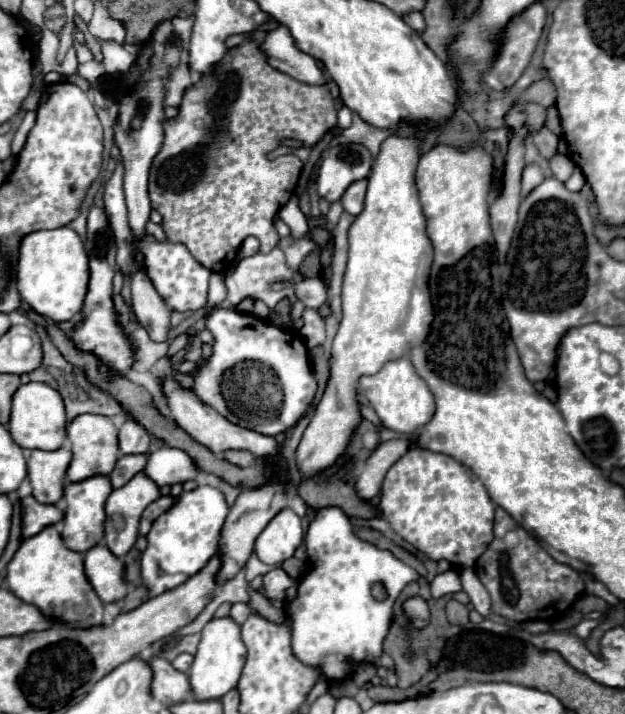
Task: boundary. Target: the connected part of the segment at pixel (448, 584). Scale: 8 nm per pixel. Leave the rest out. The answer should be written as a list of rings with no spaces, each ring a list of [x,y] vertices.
[[[446,570],[446,572],[440,572],[434,576],[434,580],[430,582],[430,590],[432,590],[432,598],[440,598],[444,594],[454,594],[454,592],[460,592],[462,590],[462,584],[460,584],[460,576],[456,570]]]

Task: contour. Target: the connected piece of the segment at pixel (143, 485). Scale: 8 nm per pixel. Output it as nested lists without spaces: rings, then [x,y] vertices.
[[[138,472],[128,484],[122,488],[116,488],[108,500],[106,500],[106,546],[112,550],[114,556],[122,558],[128,554],[128,550],[136,544],[138,540],[138,526],[140,526],[140,516],[146,510],[148,504],[160,498],[160,488],[146,476],[146,472]]]

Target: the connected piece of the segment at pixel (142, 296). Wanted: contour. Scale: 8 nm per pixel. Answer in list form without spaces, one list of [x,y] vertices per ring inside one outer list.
[[[140,270],[132,276],[132,308],[140,326],[146,328],[154,342],[166,342],[170,324],[170,308],[154,290],[146,274]]]

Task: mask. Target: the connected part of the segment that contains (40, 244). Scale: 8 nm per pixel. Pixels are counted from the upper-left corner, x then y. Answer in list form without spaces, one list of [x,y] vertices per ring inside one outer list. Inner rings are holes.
[[[62,226],[54,230],[38,230],[22,240],[18,258],[18,290],[22,300],[40,316],[54,322],[76,318],[84,304],[88,280],[90,268],[86,248],[72,228]]]

